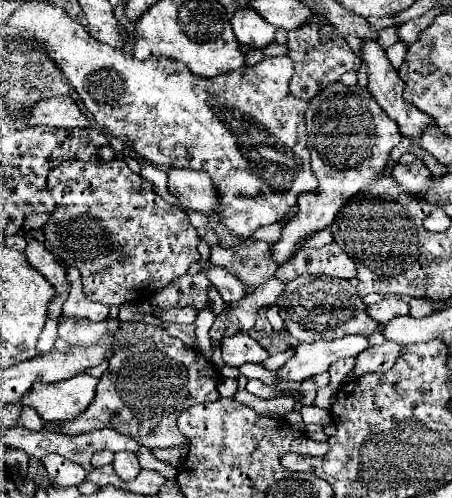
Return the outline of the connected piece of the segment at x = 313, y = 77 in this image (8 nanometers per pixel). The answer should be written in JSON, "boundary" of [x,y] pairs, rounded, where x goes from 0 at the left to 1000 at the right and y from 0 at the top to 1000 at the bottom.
{"boundary":[[[681,46],[655,62],[637,66],[637,114],[650,122],[650,151],[642,159],[642,183],[646,191],[686,203],[708,187],[708,179],[721,179],[730,167],[752,163],[752,155],[770,143],[792,143],[796,139],[796,114],[774,98],[765,78],[730,78],[730,82],[708,82],[704,74],[704,46]]]}

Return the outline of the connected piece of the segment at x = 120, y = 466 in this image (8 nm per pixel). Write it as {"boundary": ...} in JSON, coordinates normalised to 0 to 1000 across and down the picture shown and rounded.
{"boundary":[[[265,906],[265,910],[252,914],[252,946],[261,950],[265,962],[292,966],[310,944],[312,936],[305,918],[301,918],[296,910],[288,910],[288,906]]]}

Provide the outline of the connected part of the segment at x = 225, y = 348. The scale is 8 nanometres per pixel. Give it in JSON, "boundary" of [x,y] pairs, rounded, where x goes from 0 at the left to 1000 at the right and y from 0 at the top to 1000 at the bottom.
{"boundary":[[[544,669],[496,677],[496,685],[487,685],[487,701],[491,721],[504,737],[531,737],[540,729],[580,729],[584,721],[593,721],[593,705]]]}

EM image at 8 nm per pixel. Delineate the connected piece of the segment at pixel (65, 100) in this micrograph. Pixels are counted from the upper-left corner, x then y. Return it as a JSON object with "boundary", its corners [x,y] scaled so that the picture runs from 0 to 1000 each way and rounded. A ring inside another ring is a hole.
{"boundary":[[[111,195],[111,199],[84,203],[71,215],[62,251],[164,259],[164,255],[199,255],[199,243],[155,195]]]}

